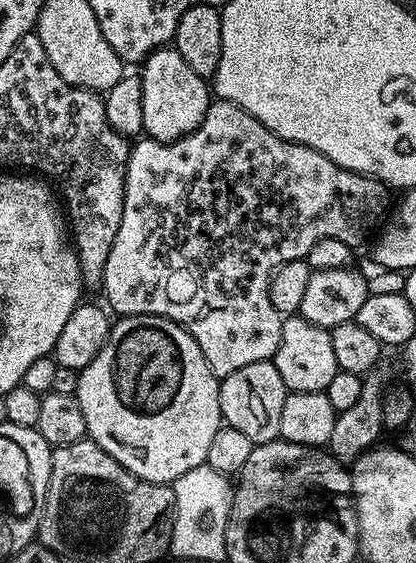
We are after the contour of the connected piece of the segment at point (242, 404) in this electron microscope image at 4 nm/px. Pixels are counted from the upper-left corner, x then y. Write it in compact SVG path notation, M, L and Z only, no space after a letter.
M273 360L248 363L248 367L240 367L240 371L232 371L232 375L221 378L218 398L223 422L229 428L240 431L240 435L244 435L244 439L254 446L279 440L280 411L284 411L287 392L284 379L280 379L280 371L276 371Z

